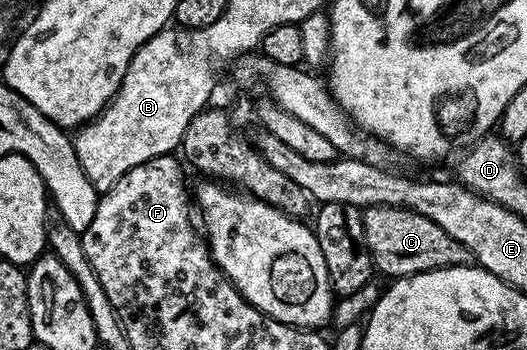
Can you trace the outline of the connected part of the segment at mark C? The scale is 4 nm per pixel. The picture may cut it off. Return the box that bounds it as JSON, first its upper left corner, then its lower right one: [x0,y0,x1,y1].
[364,207,473,277]

